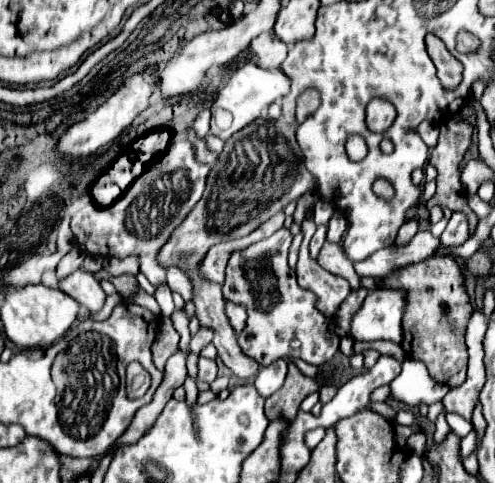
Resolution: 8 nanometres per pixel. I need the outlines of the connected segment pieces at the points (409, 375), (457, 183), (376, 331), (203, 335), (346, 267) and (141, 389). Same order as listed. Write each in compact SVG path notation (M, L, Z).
M405 359L401 375L389 383L389 389L395 395L395 399L417 407L421 403L431 405L441 401L451 387L433 381L427 373L427 367L421 361Z
M449 121L441 127L441 137L439 137L439 143L437 147L431 151L431 165L437 167L436 177L436 194L425 203L425 207L431 209L435 205L439 205L442 209L451 209L451 211L463 211L467 215L467 221L469 221L469 227L471 227L471 235L475 233L477 229L477 215L469 209L467 205L467 193L465 193L465 187L461 183L461 161L463 161L463 155L471 143L471 135L473 135L473 127L467 123L467 121Z
M381 289L367 293L361 309L353 315L351 337L357 341L393 341L403 337L403 309L405 289Z
M201 327L199 331L197 331L197 335L191 339L191 343L189 343L189 349L193 351L193 353L201 353L201 349L207 345L207 343L211 343L211 339L213 339L213 333L211 333L211 329L205 329L205 327Z
M327 241L327 243L323 245L323 249L319 251L317 263L319 263L323 269L327 269L327 271L345 277L345 279L351 283L353 289L359 289L359 275L355 273L351 259L343 253L341 245Z
M138 362L126 367L126 392L131 399L142 397L150 386L149 373Z

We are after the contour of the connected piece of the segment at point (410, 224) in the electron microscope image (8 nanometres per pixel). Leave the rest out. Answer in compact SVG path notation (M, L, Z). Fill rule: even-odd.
M415 219L407 221L407 223L404 223L406 225L402 225L401 228L398 231L395 244L400 245L400 242L406 242L406 240L409 240L409 236L414 236L415 233L418 231L418 221Z

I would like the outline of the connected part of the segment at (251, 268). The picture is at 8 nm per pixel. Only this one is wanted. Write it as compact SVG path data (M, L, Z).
M281 227L269 239L263 239L243 251L235 251L227 265L223 283L225 299L241 303L247 309L245 329L239 333L239 345L255 361L277 361L281 357L299 357L321 367L339 351L339 335L329 317L317 309L317 295L297 285L295 271L287 265L291 245L289 229Z

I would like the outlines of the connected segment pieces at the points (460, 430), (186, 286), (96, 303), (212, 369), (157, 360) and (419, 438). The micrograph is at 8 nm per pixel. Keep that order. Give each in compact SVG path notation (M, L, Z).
M447 413L447 423L449 423L449 427L451 427L451 431L453 433L457 433L461 439L473 429L473 425L471 425L471 421L467 421L467 419L463 419L463 417L459 417L459 415L451 415L451 413Z
M178 267L168 268L166 280L172 292L179 293L185 301L193 299L193 284L183 270Z
M75 271L67 279L59 281L59 289L69 293L75 301L79 301L83 307L87 307L93 313L97 313L103 307L107 297L99 281L87 271Z
M199 357L199 361L197 361L197 369L199 369L199 373L197 373L199 381L205 381L205 383L215 381L215 377L217 377L217 363L215 363L213 359Z
M165 315L163 323L161 323L161 327L159 327L155 345L153 345L153 363L155 363L155 367L157 367L159 371L163 371L167 359L169 359L177 349L179 349L179 333L173 329L169 315Z
M423 431L413 433L413 435L407 439L407 447L409 447L413 453L423 455L423 451L425 451L425 433L423 433Z

